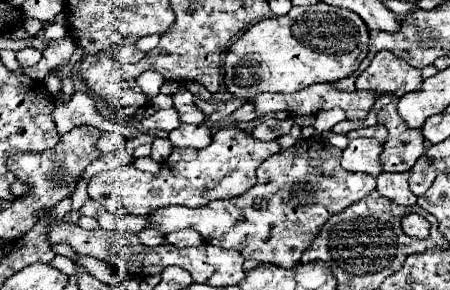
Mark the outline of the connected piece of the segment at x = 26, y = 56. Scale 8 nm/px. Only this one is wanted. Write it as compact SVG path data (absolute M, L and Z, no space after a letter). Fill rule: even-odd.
M24 47L22 51L18 51L18 61L22 67L36 65L40 61L40 57L42 57L42 51L38 51L34 47Z

